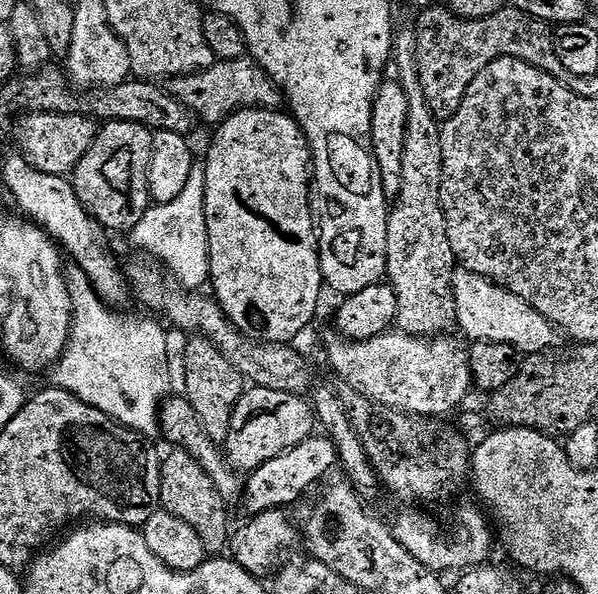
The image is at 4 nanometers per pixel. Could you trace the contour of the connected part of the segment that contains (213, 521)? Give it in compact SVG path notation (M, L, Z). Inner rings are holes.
M175 449L160 464L161 487L159 488L160 506L164 512L177 515L193 528L201 539L203 552L211 557L220 556L227 548L231 536L228 504L214 488L200 465L184 450ZM222 551L222 553L220 553Z

